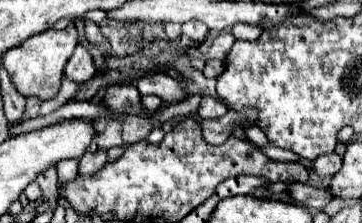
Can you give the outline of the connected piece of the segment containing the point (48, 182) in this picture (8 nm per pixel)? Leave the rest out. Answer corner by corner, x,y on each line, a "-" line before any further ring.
55,165
51,169
45,169
43,173
39,173
37,183
47,201
57,201
57,169
55,169

